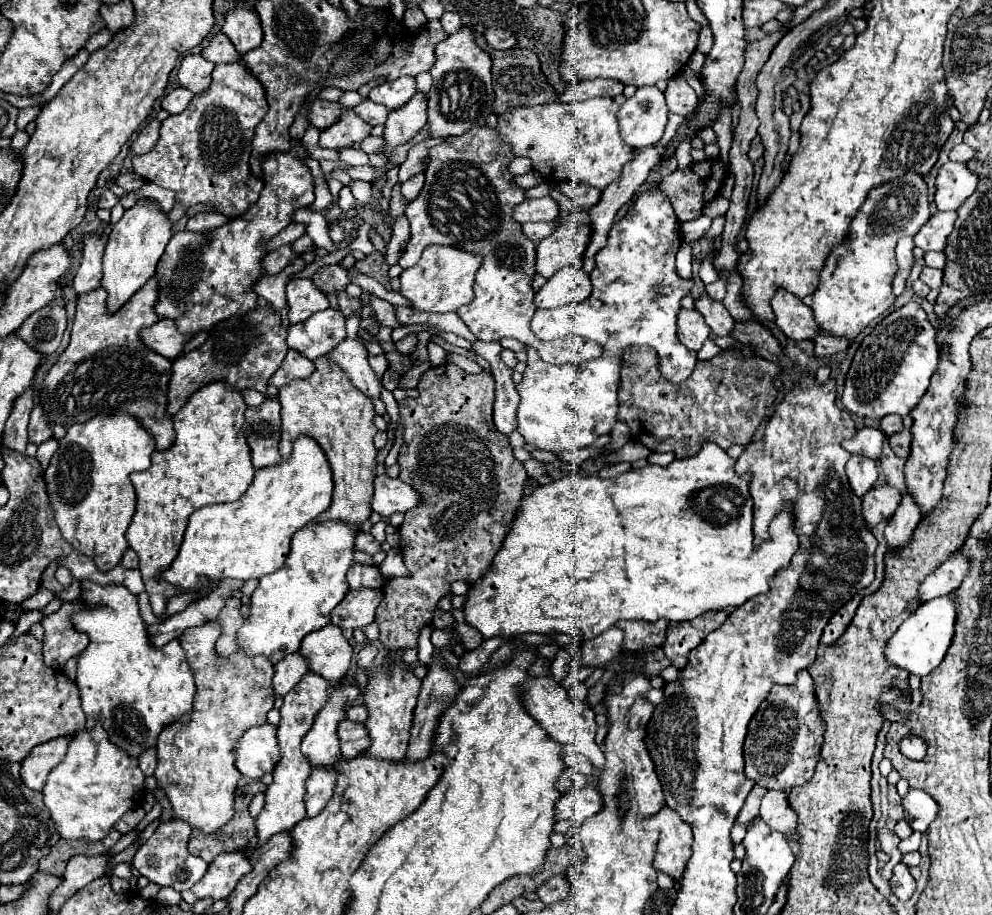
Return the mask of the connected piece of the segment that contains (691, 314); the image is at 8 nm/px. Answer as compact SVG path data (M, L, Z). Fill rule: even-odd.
M680 309L678 337L690 351L698 351L702 347L702 343L708 339L708 335L710 335L710 327L706 327L706 323L702 323L702 317L698 315L698 311Z

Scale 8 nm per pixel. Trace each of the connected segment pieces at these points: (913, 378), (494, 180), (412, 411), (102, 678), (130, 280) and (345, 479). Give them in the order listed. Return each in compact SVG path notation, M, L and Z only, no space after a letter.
M910 301L884 317L872 333L862 339L846 373L842 405L858 417L882 419L890 413L904 417L926 393L936 367L938 345L934 343L934 325L926 319L920 303Z
M472 127L466 131L466 135L462 133L458 137L448 137L446 143L430 149L430 159L432 161L430 161L428 169L424 171L424 175L426 175L424 189L406 207L406 217L410 221L412 235L410 235L410 241L408 241L404 255L400 257L400 267L402 269L412 267L420 259L422 249L432 245L432 243L452 245L452 247L466 249L470 253L480 253L480 255L484 255L484 261L476 273L476 283L474 283L476 297L472 299L472 303L466 303L466 305L458 307L458 311L456 311L456 315L466 323L466 327L480 341L498 341L504 337L514 337L520 343L534 347L546 363L554 363L554 365L580 363L580 361L590 361L590 359L600 357L602 349L598 347L598 343L588 341L584 337L570 335L566 339L546 343L546 341L540 341L538 337L534 337L534 333L530 331L530 321L532 321L532 315L536 313L536 307L532 301L534 289L530 285L532 277L536 273L536 269L534 269L536 247L530 239L524 239L520 225L512 221L512 209L526 197L524 197L524 189L510 183L512 175L508 173L508 163L514 159L514 155L510 155L510 147L502 145L502 139L496 133L496 129Z
M446 361L420 377L418 391L420 395L416 399L398 401L400 419L404 423L404 445L398 457L402 467L400 479L420 493L422 502L405 513L404 523L400 525L400 553L408 575L388 579L382 587L384 597L376 611L380 641L390 653L400 653L400 649L418 645L420 629L432 621L438 601L444 595L450 595L450 585L454 581L462 579L474 583L486 573L512 527L528 479L524 465L512 453L508 437L494 427L494 379L490 373L470 375Z
M80 581L80 601L82 609L70 617L76 631L86 633L90 637L90 643L86 651L82 651L78 659L78 673L76 673L76 685L80 689L82 699L82 711L86 713L86 729L94 727L100 719L110 741L124 749L128 755L138 757L146 747L156 745L156 739L160 731L176 721L188 723L190 707L194 701L196 685L194 685L194 673L190 671L190 665L186 661L186 653L180 647L180 641L170 641L164 647L156 649L150 643L148 625L140 615L138 607L138 595L130 593L122 585L98 585L92 581Z
M158 201L138 203L124 211L124 217L112 227L104 251L104 277L102 287L108 291L108 309L118 311L154 273L164 249L172 237L172 221L160 209Z
M322 355L314 365L316 371L308 379L296 379L278 389L278 401L282 405L280 455L282 459L288 459L294 437L302 433L314 437L324 449L334 473L332 505L316 521L342 519L350 527L360 529L362 521L370 517L370 495L378 453L374 447L374 435L378 433L374 427L374 405L362 391L358 391L358 387L352 385L334 361L330 363L328 355Z

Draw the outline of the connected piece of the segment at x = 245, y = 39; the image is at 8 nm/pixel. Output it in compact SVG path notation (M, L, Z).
M240 7L232 9L226 15L222 33L226 33L226 37L234 43L234 47L240 55L248 53L250 49L254 49L262 43L260 19L258 19L256 11L252 11L252 9L240 9Z

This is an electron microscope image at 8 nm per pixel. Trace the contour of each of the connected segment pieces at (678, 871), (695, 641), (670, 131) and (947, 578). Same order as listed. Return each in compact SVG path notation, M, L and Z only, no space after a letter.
M664 807L658 815L646 819L646 829L660 829L654 869L666 873L672 881L678 883L692 853L690 827L686 827L686 823L682 823L682 819L678 819L678 815L670 811L670 807Z
M718 611L718 613L710 613L704 617L698 617L696 621L686 621L686 623L670 623L668 625L668 633L666 633L666 641L662 645L666 657L672 661L672 665L676 669L684 669L688 663L688 653L698 647L704 637L710 633L708 621L706 619L728 619L728 611Z
M668 115L668 125L666 125L666 131L664 131L662 139L660 139L658 143L650 145L650 147L636 149L636 151L634 151L634 157L624 165L622 175L620 175L618 179L614 179L614 183L610 183L610 185L602 191L600 201L590 209L594 235L592 235L592 241L590 241L588 249L586 249L586 255L584 255L584 271L586 271L586 273L590 273L590 271L594 269L594 257L596 257L596 253L606 245L608 231L610 231L610 227L612 227L612 223L614 223L614 217L616 217L618 209L620 209L624 203L628 203L628 201L630 201L630 197L632 197L632 195L634 195L634 191L636 191L636 189L646 181L646 177L650 175L650 171L652 171L658 163L662 163L662 159L668 155L668 147L670 147L670 143L676 139L678 129L680 129L680 125L684 125L684 121L686 121L686 119L684 119L684 117L680 117L680 115Z
M954 555L948 561L944 561L936 571L932 571L924 583L918 589L918 599L920 603L926 603L930 599L942 597L946 593L952 593L954 589L960 587L962 579L966 577L968 571L968 559L966 555Z

